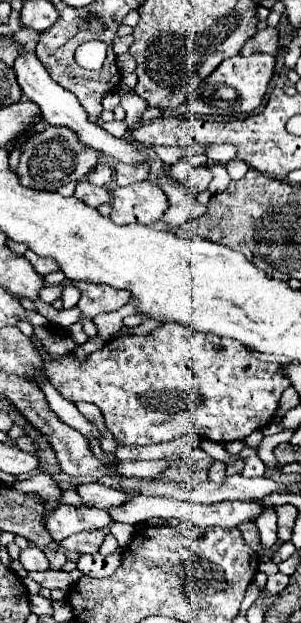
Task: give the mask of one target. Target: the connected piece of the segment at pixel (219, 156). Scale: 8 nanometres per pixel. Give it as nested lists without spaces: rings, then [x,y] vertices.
[[[231,144],[211,145],[205,154],[210,164],[227,164],[234,160],[237,155],[237,148]]]

